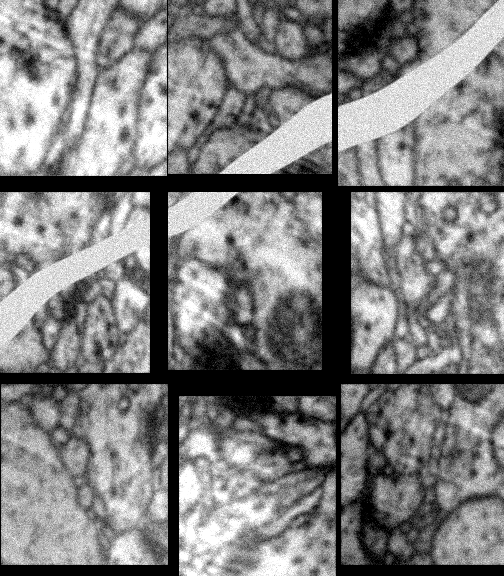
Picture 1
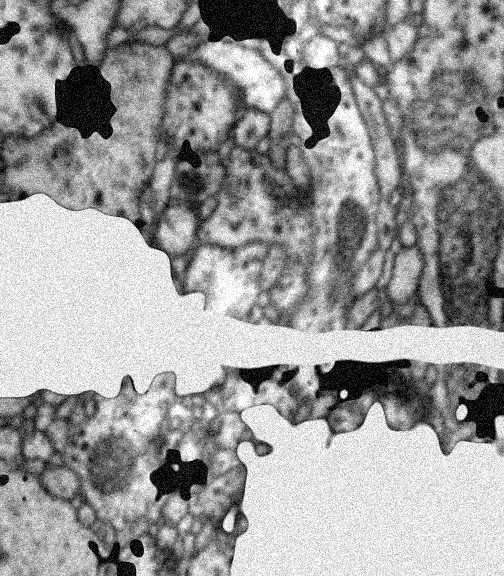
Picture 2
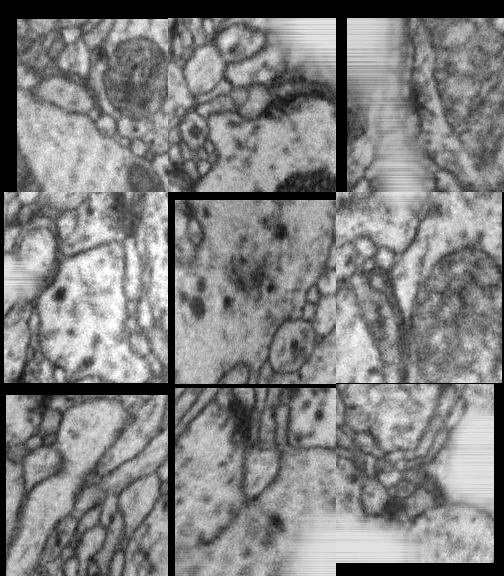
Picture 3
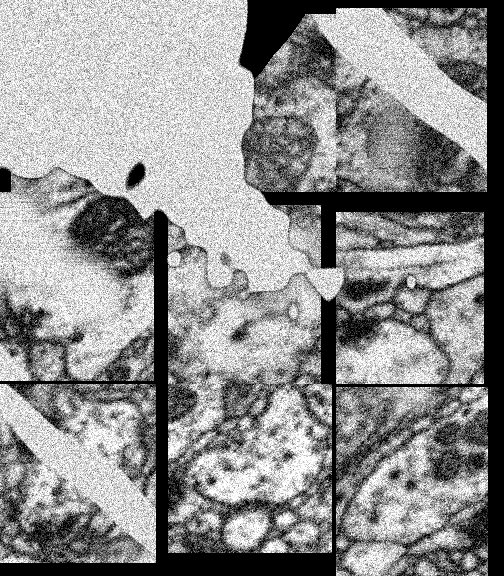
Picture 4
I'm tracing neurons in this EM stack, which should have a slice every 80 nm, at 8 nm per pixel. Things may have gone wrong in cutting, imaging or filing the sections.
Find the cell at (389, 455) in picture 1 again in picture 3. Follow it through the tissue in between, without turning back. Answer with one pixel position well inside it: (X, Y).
(391, 399)

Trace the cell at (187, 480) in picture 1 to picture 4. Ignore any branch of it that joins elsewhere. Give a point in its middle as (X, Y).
(343, 70)

